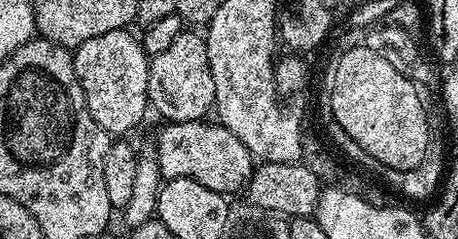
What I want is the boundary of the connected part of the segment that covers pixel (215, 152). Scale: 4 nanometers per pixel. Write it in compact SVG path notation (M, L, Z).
M182 121L165 122L164 128L156 135L154 154L165 180L193 179L206 189L214 189L219 195L232 197L235 191L243 192L254 170L254 156L230 129L220 126L219 122Z

